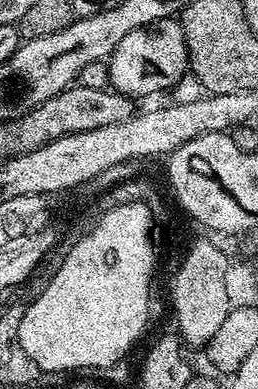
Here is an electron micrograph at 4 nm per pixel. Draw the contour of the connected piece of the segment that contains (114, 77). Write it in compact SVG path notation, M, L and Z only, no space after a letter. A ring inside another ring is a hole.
M175 18L160 19L142 29L134 29L134 33L126 33L126 37L118 41L107 65L109 84L122 95L156 95L159 91L174 86L190 71L188 46L182 33L182 25Z

